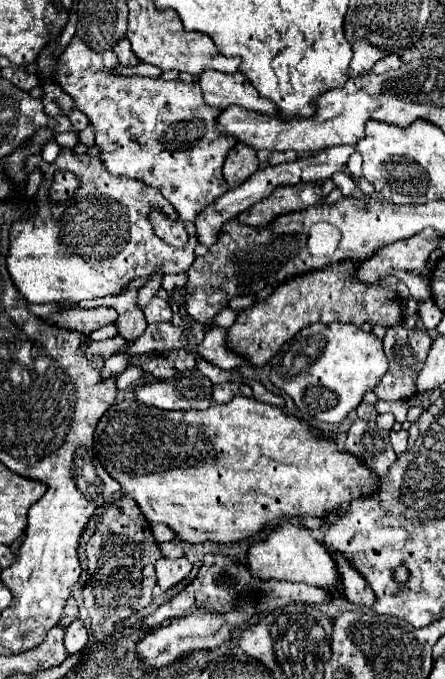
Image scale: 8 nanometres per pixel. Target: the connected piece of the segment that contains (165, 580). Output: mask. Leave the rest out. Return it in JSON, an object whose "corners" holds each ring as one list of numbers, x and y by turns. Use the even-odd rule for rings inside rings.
{"corners":[[162,558,156,562,156,576,158,576,158,586,162,590,170,590,172,586,176,586,178,582,182,582,192,570,192,564,188,558,178,558,178,560,170,560,170,558]]}

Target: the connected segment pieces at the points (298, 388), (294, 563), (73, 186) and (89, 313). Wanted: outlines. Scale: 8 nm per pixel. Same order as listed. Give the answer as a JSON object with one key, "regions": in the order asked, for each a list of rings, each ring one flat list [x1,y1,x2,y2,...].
{"regions":[[[312,324,310,328,300,330,292,340,288,340,278,354,272,358,272,372,270,372,270,382,284,390,298,410,314,420,330,422,330,424,340,424,348,418,348,414,358,408,362,402,364,394,374,390,374,386,380,382,380,378,388,370,388,360,382,350,382,342,372,334,364,332,354,324]],[[292,522,282,524,278,530,268,534,264,542,256,542,248,550,248,568,254,578,260,580,288,580,304,582,310,586,324,588,332,594,340,590,340,572,336,570,334,558,324,550,324,546,306,528,298,528]],[[58,170,50,186,50,202,66,202,80,188,80,180,68,170]],[[90,308,90,310,64,310,56,312,56,316,48,316,50,324,58,324,58,328,70,328,72,332,90,334,106,324,112,324,118,318,114,308]]]}

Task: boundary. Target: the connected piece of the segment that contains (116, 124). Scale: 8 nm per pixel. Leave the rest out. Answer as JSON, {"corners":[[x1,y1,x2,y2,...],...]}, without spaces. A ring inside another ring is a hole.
{"corners":[[74,36,74,38,70,40,68,48,62,52,58,64,54,66,52,82,58,84,58,86,62,86,62,90,64,90,68,96,72,96,74,104,76,104,76,106,88,116,90,124,92,124,94,130,96,130,96,144,100,146,100,160,104,162,104,166,108,168,110,174,136,178,136,180,140,180,140,182,144,182,144,184,150,184,150,186,158,188,158,190,162,192,162,196,164,196,166,200,170,200,170,204,174,204,174,210,178,212,178,222,180,222,180,224,182,224,182,222,194,222,196,216,202,212,202,208,210,206,214,200,218,200,218,196,222,196,222,194,228,190,228,184,226,184,226,180,224,180,224,176,222,176,222,164,224,164,224,160,226,160,228,150,230,150,238,140,226,136,224,132,218,132,216,118,220,116,222,108,210,108,210,106,204,104,202,90,200,90,198,82,194,82,194,84,184,84,182,80,170,80,170,82,166,82,164,78,146,78,146,76,130,76,130,78,122,78,122,76,112,76,108,70,110,70,114,64,118,64,118,58,116,58,116,54,114,54,112,50,106,50,106,52,94,52,92,48,86,48,86,44,82,44,82,40,78,40,78,36]]}

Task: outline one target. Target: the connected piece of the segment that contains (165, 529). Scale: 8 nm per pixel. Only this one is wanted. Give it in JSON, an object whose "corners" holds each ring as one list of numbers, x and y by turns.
{"corners":[[162,522,160,524,152,524,152,534,154,534,154,538,158,542,172,542,172,540,176,540,174,530,170,526,162,524]]}

